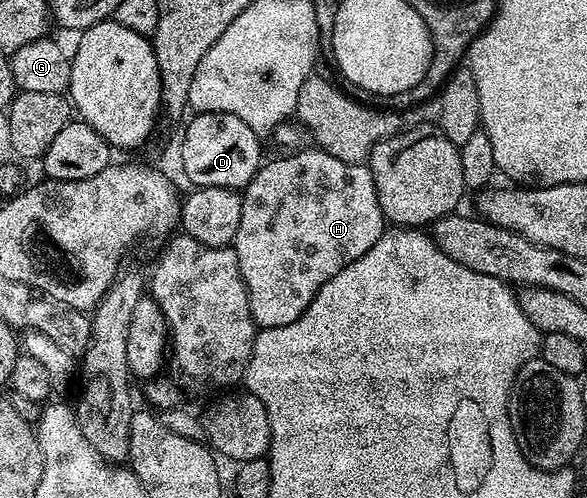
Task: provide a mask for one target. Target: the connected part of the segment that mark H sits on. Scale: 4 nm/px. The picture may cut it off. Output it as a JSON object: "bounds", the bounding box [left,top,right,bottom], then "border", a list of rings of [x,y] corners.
{"bounds":[231,146,387,329],"border":[[[309,146],[306,152],[301,151],[295,150],[290,154],[283,154],[285,156],[271,161],[270,164],[269,161],[262,163],[261,169],[254,174],[253,181],[246,184],[241,192],[243,214],[239,214],[239,230],[235,230],[235,238],[231,247],[235,258],[238,259],[239,272],[246,286],[251,318],[258,329],[287,326],[291,322],[295,322],[295,318],[299,318],[303,314],[303,310],[307,310],[307,306],[311,306],[315,294],[319,294],[319,290],[324,284],[331,282],[331,278],[335,278],[335,274],[339,274],[339,270],[351,266],[359,258],[363,258],[363,254],[367,254],[367,250],[371,250],[371,246],[375,246],[375,242],[379,242],[379,238],[384,236],[387,231],[387,221],[379,206],[379,198],[375,194],[375,182],[373,175],[369,173],[368,163],[339,162],[339,158],[327,154],[322,148],[316,146]]]}

